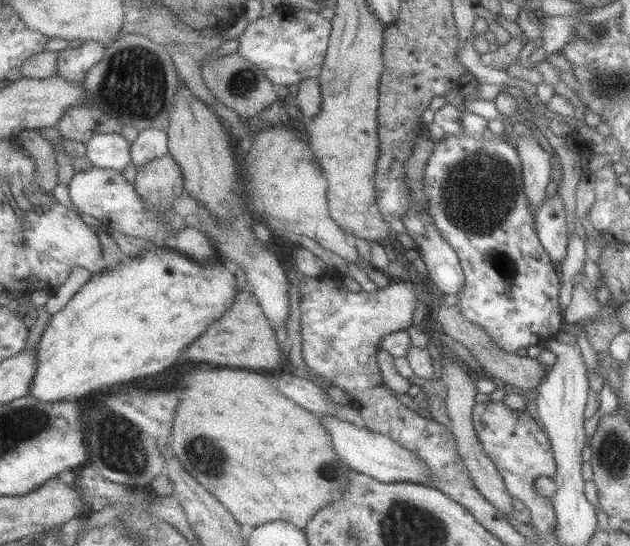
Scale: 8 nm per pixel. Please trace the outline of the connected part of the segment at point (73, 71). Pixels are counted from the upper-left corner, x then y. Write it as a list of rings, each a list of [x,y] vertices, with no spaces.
[[[100,41],[84,42],[77,48],[60,51],[56,75],[69,81],[84,82],[88,73],[108,55],[108,46]]]

